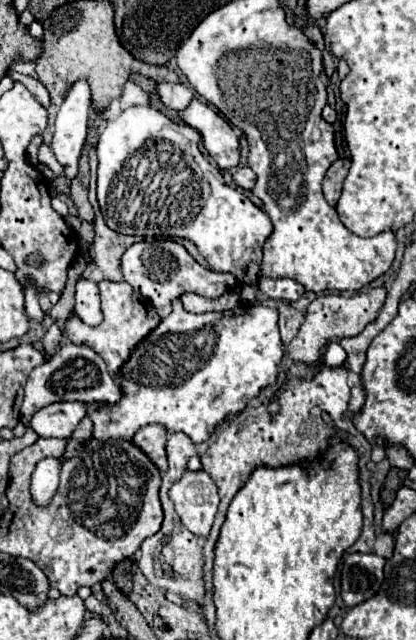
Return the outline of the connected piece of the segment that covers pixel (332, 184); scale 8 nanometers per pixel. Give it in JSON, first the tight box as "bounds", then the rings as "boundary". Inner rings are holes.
{"bounds":[323,158,351,206],"boundary":[[[339,158],[325,174],[325,180],[323,180],[323,194],[325,194],[325,200],[335,206],[339,196],[341,196],[343,188],[343,180],[347,176],[347,170],[349,170],[351,162],[347,158]]]}

